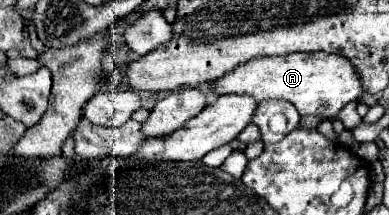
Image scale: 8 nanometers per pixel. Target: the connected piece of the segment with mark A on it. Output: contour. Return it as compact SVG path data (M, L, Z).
M296 52L276 58L256 58L236 66L224 78L218 78L210 84L212 92L218 96L224 94L246 94L260 100L278 98L296 106L302 116L314 114L320 118L334 118L348 102L356 102L362 96L362 82L352 64L328 52Z

